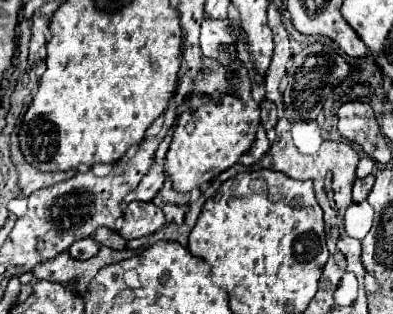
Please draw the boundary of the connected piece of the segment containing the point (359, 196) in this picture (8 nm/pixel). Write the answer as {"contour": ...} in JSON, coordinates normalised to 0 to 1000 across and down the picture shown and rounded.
{"contour":[[[941,554],[941,561],[931,561],[931,567],[916,567],[916,573],[906,573],[906,586],[901,586],[901,643],[921,643],[921,637],[931,637],[936,631],[936,618],[947,611],[947,592],[952,592],[952,561]]]}

